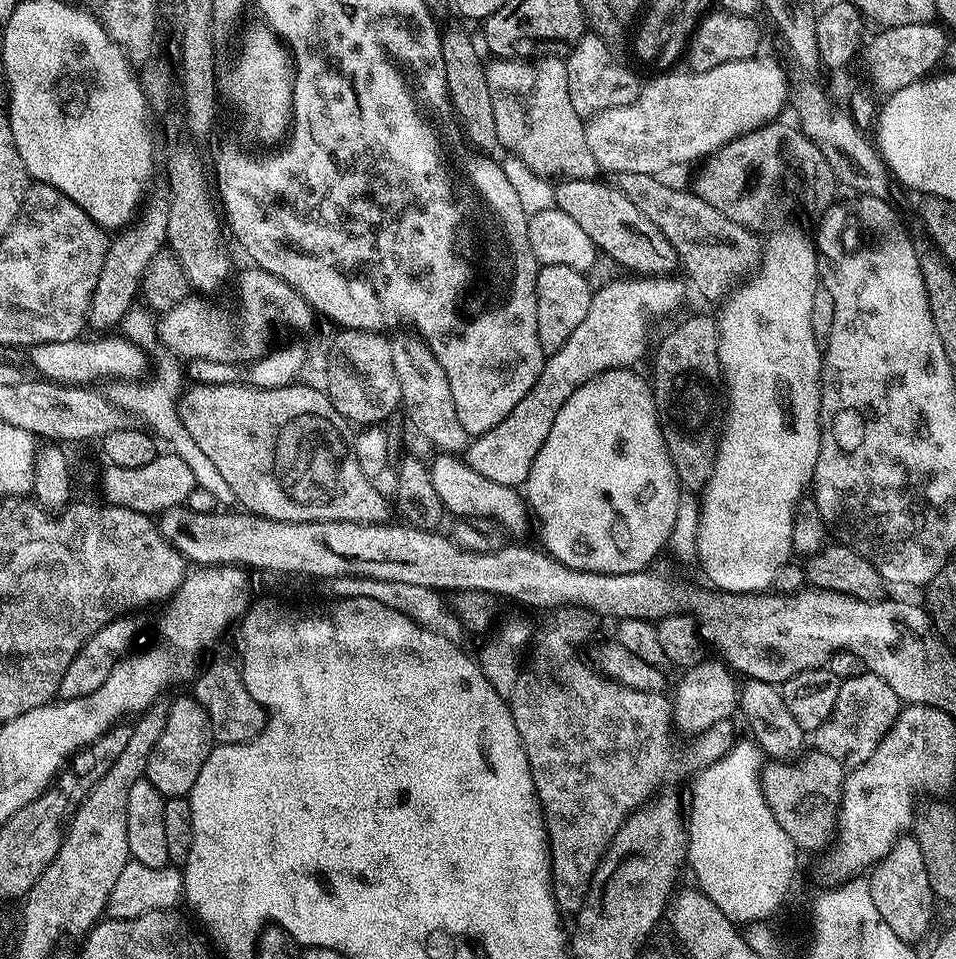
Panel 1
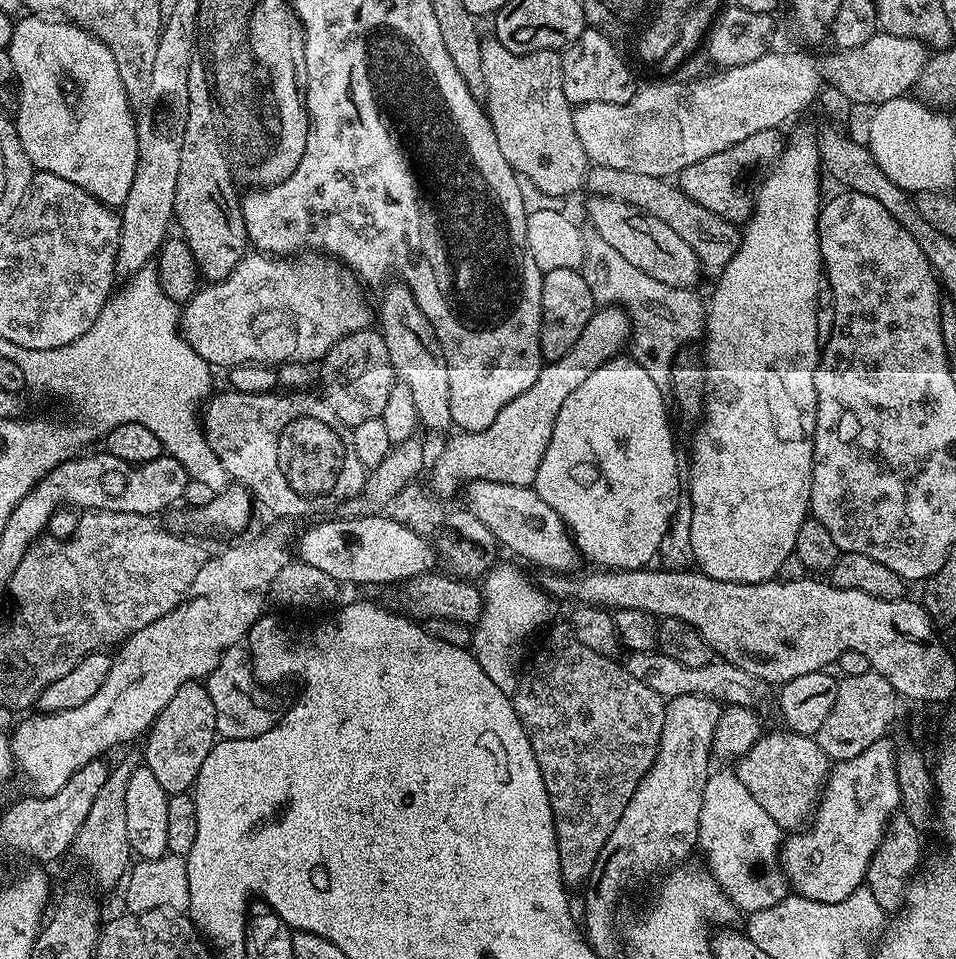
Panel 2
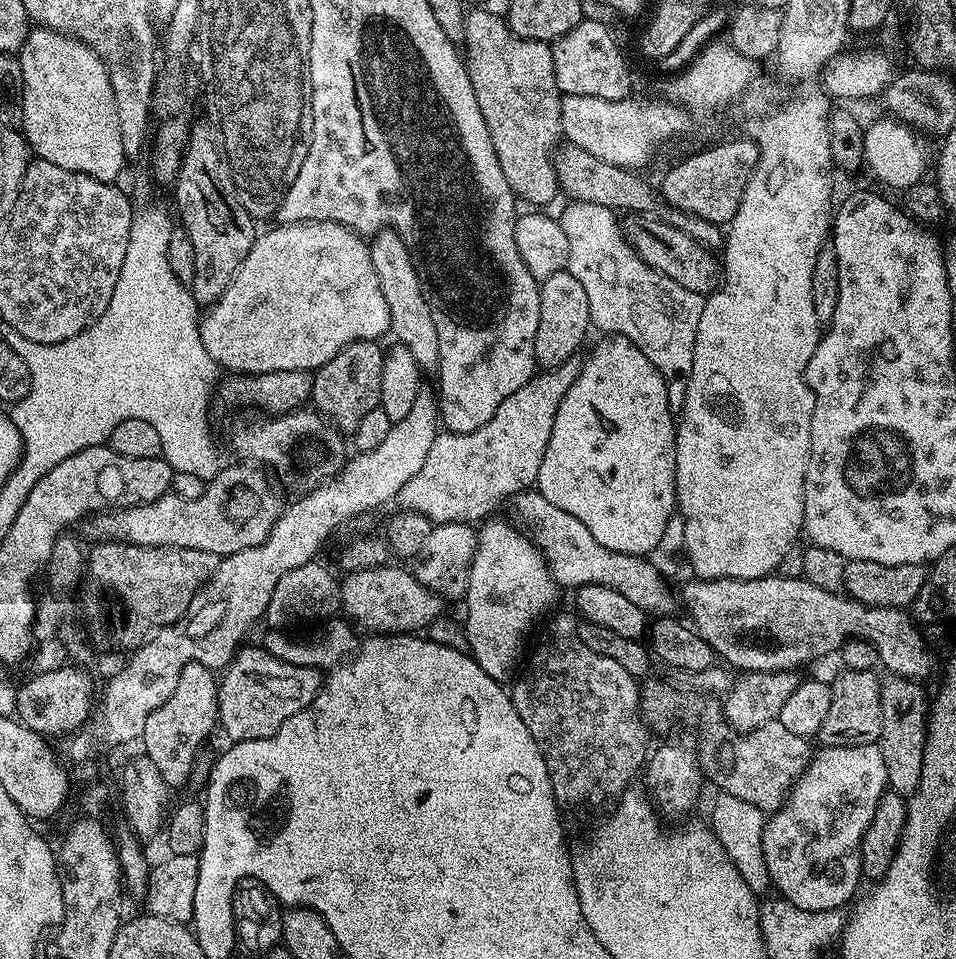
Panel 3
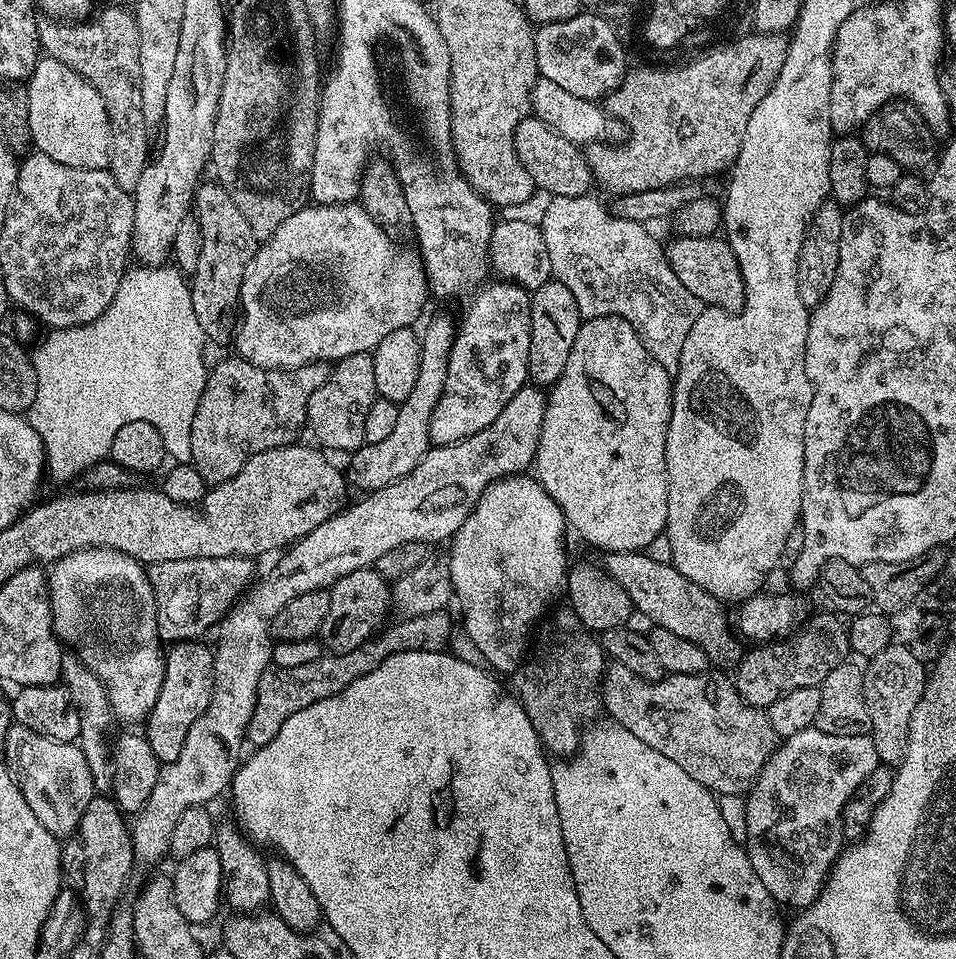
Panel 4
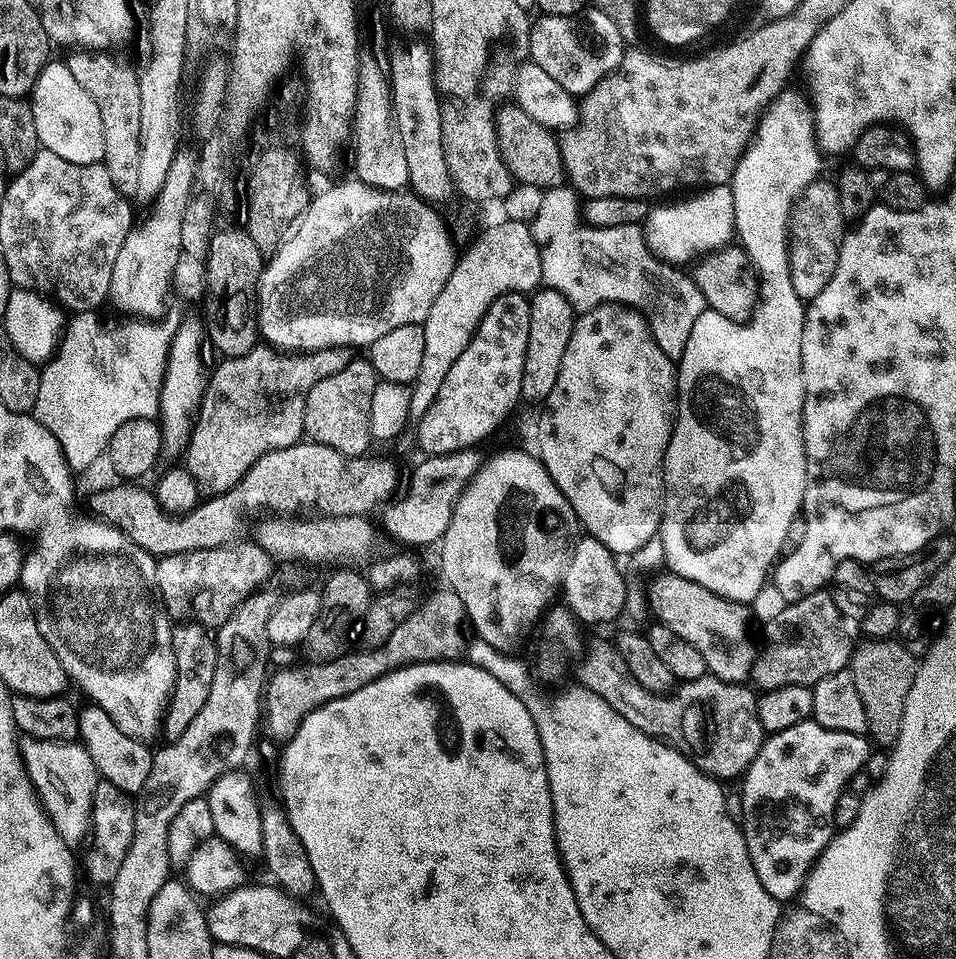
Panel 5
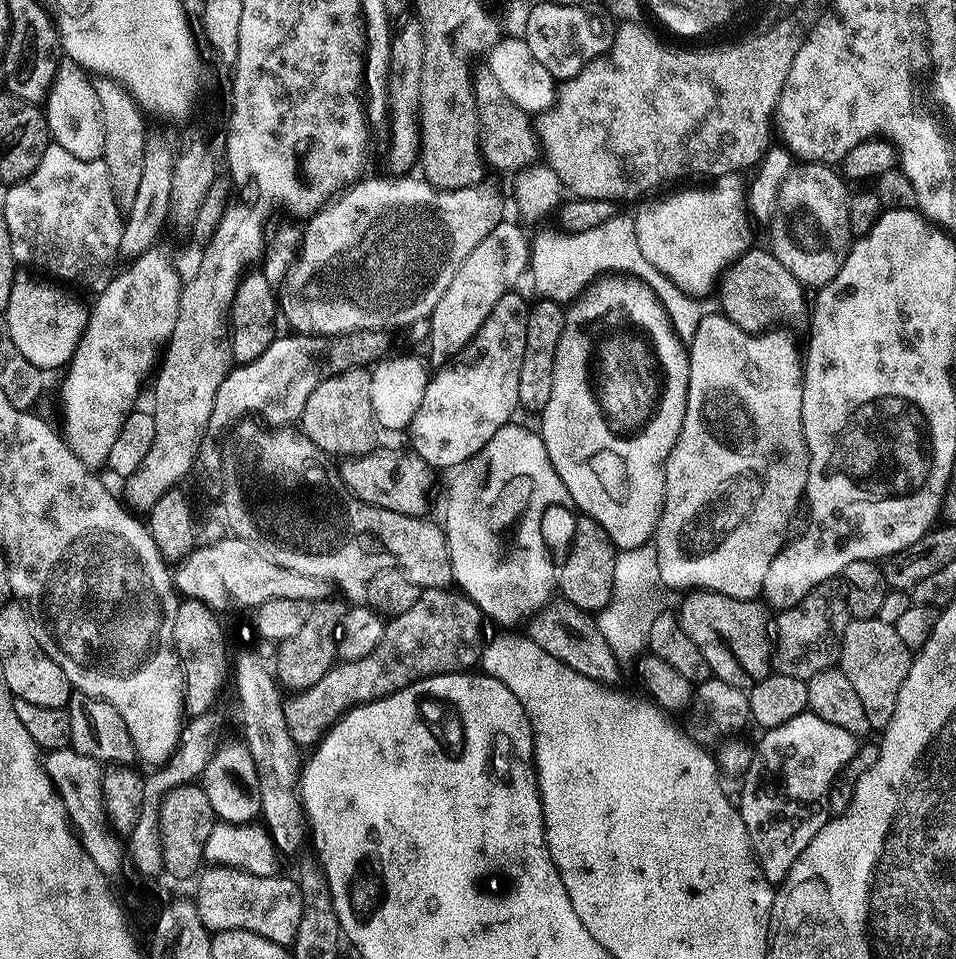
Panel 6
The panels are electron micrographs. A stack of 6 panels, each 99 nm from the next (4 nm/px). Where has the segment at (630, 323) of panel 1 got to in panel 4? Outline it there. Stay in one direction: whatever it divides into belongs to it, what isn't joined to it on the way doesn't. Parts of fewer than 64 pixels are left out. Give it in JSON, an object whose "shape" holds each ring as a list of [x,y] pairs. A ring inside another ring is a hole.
{"shape":[[[525,386],[506,402],[502,414],[486,426],[486,430],[478,430],[478,434],[470,434],[470,438],[459,440],[453,444],[437,444],[429,447],[428,452],[400,480],[395,480],[390,486],[378,488],[374,492],[361,495],[357,504],[349,503],[340,509],[335,516],[324,520],[322,526],[310,530],[300,537],[283,553],[284,556],[268,573],[264,580],[260,580],[242,599],[238,600],[228,610],[228,615],[220,621],[218,633],[220,637],[214,643],[214,674],[216,685],[210,698],[210,706],[206,706],[206,714],[190,726],[190,734],[186,734],[186,743],[182,746],[182,754],[174,758],[174,762],[163,765],[158,774],[158,782],[154,782],[154,791],[142,806],[140,812],[135,813],[131,821],[133,855],[137,861],[144,864],[156,864],[170,852],[170,838],[174,838],[174,825],[178,818],[186,814],[186,810],[207,805],[220,791],[227,789],[232,783],[232,775],[242,763],[240,751],[246,748],[246,733],[248,723],[254,714],[254,706],[258,698],[258,682],[262,682],[262,674],[268,671],[272,660],[272,623],[279,612],[300,595],[310,594],[320,589],[331,589],[338,578],[346,578],[346,574],[354,574],[354,570],[371,568],[394,546],[402,546],[406,542],[422,542],[435,546],[439,540],[451,541],[462,522],[474,510],[474,506],[482,498],[482,494],[495,480],[504,476],[519,476],[527,473],[533,467],[538,438],[542,430],[542,418],[546,414],[548,397],[545,389],[540,386]]]}

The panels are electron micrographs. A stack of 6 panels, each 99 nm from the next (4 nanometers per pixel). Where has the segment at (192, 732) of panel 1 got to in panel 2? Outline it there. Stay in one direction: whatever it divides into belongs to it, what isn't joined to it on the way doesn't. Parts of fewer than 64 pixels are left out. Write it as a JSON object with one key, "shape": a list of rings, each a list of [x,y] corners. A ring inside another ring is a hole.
{"shape":[[[200,682],[183,684],[178,686],[174,698],[166,702],[166,706],[148,729],[143,741],[142,764],[150,770],[150,774],[154,774],[164,792],[188,792],[195,785],[202,770],[202,762],[206,762],[206,754],[210,754],[217,742],[214,704],[205,685]]]}

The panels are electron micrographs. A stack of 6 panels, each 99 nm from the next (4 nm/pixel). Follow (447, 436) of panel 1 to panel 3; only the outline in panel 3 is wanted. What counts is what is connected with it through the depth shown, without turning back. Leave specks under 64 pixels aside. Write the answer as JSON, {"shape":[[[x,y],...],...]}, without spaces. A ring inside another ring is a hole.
{"shape":[[[395,230],[375,233],[370,247],[382,292],[386,294],[386,304],[390,306],[391,335],[397,336],[395,339],[413,355],[414,362],[421,369],[435,369],[440,362],[438,326],[434,322],[432,308],[424,294],[420,270],[414,263],[413,253]]]}

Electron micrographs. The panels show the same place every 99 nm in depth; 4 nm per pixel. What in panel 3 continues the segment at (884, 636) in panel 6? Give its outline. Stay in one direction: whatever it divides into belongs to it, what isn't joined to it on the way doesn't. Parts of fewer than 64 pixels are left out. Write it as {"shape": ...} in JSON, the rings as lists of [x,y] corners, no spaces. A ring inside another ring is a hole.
{"shape":[[[892,676],[885,679],[880,686],[882,698],[882,734],[878,741],[882,762],[886,762],[886,774],[888,775],[888,788],[905,798],[916,791],[918,782],[922,776],[922,758],[924,757],[924,743],[928,737],[928,713],[930,711],[929,697],[924,697],[924,692],[919,683],[914,680],[906,680],[903,676]]]}

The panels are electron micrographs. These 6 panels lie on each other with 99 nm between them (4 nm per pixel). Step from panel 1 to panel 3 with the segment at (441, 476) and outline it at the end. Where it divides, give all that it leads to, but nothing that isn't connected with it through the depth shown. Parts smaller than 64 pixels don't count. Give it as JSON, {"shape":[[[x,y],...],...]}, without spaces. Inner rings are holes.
{"shape":[[[539,490],[520,493],[515,497],[514,504],[517,516],[515,519],[544,555],[550,574],[561,589],[575,590],[591,584],[610,586],[618,590],[618,594],[626,594],[626,598],[630,598],[630,602],[634,602],[634,606],[638,606],[638,610],[649,617],[671,616],[677,611],[677,597],[664,585],[664,576],[660,573],[663,571],[647,558],[606,550],[596,541],[594,534],[590,534],[590,530],[586,530],[586,526],[582,526],[582,522],[574,518],[574,514],[566,514],[566,510],[558,510],[554,502],[546,502]]]}

